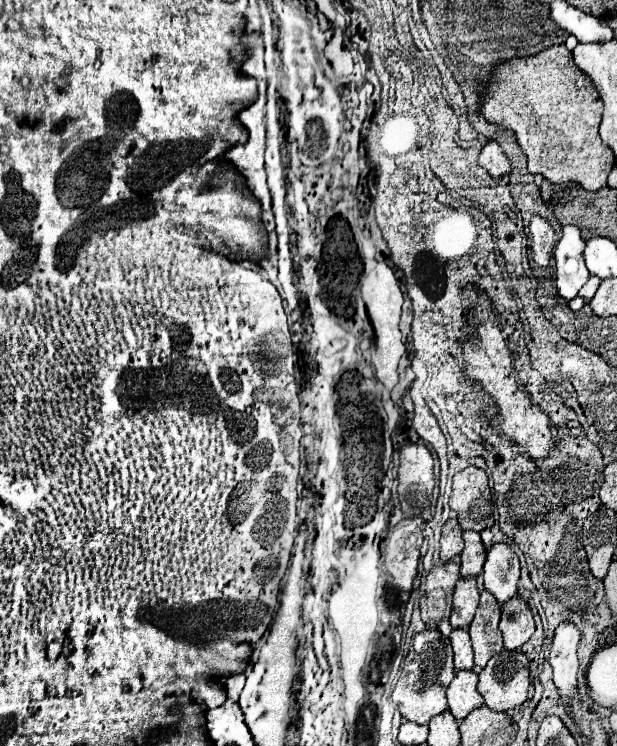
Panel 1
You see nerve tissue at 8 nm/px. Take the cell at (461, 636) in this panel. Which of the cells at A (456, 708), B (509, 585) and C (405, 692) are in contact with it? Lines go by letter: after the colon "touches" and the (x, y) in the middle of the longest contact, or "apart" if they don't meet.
A: touches (463, 669)
B: apart
C: touches (452, 653)

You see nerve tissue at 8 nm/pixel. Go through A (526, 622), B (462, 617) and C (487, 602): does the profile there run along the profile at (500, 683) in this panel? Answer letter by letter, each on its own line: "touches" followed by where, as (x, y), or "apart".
A: touches (512, 649)
B: apart
C: touches (489, 659)

